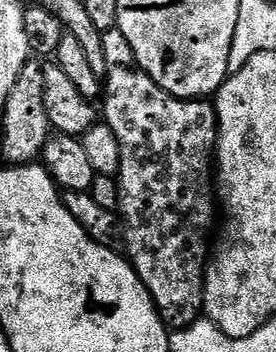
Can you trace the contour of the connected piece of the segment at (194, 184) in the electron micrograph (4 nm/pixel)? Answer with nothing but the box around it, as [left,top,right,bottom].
[101,27,219,330]

